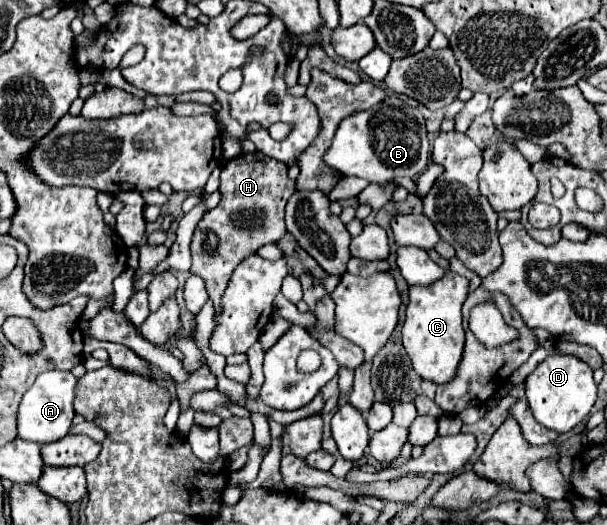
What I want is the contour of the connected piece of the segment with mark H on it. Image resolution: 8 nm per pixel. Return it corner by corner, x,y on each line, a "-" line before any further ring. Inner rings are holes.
260,151
244,153
230,159
220,175
222,201
218,207
204,213
192,239
192,269
206,283
210,299
218,305
226,283
234,269
254,255
266,243
278,243
286,235
284,205
296,191
296,181
288,177
288,167
282,161
270,159

